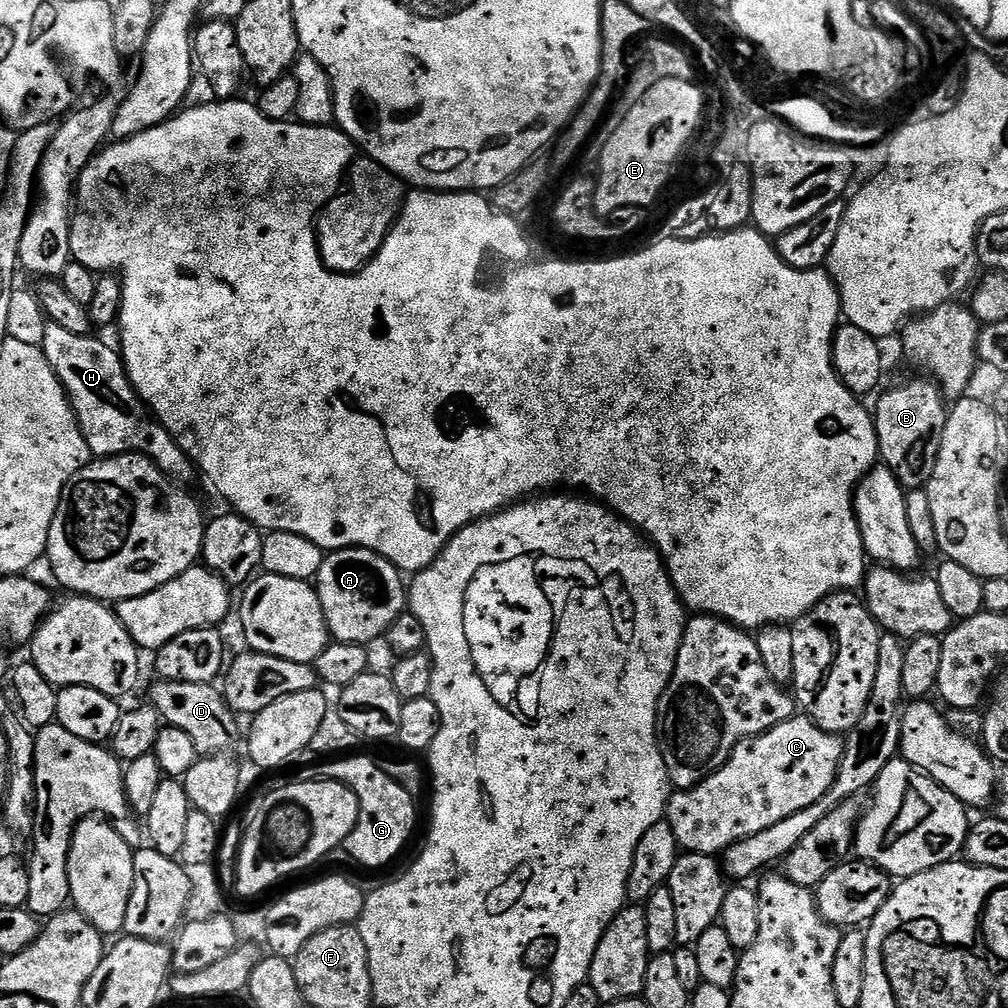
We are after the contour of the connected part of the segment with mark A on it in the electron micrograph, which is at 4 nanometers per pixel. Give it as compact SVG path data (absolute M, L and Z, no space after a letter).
M339 548L337 552L328 552L324 557L322 562L322 570L316 575L314 581L314 587L318 598L320 599L320 605L322 606L322 614L326 618L328 623L328 631L330 633L331 639L333 641L342 644L363 644L365 646L371 645L371 640L376 640L387 633L389 626L394 623L401 612L405 611L406 608L406 580L404 584L405 577L402 575L399 568L396 568L389 562L386 558L382 558L377 552L372 552L368 548Z

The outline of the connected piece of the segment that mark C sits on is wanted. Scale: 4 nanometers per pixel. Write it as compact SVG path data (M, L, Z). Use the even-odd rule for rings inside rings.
M793 715L791 720L774 726L769 732L747 736L733 750L732 757L700 784L673 791L668 798L666 823L670 830L674 830L677 845L684 852L697 852L707 856L722 854L731 844L759 834L767 827L818 802L835 782L843 752L844 740L837 733L822 730L807 715Z

